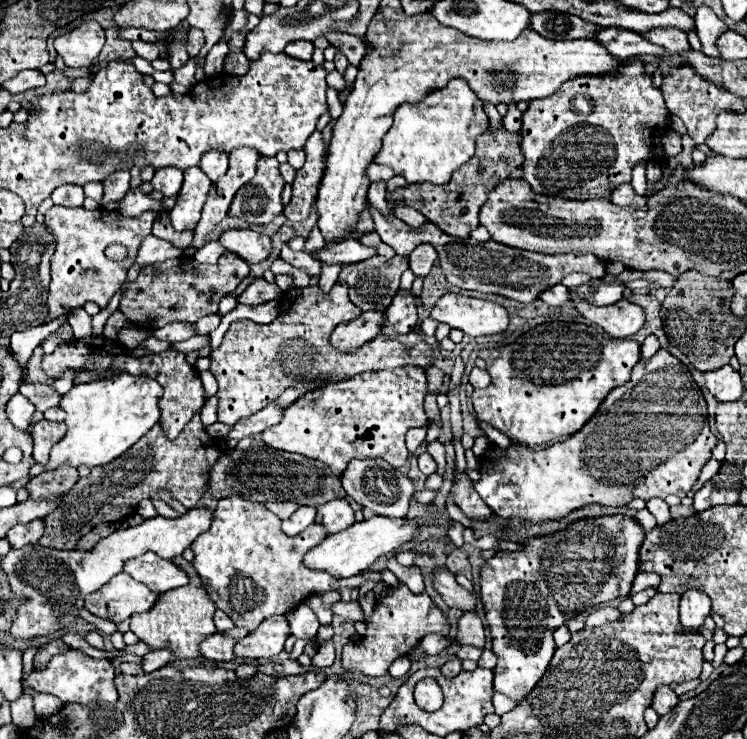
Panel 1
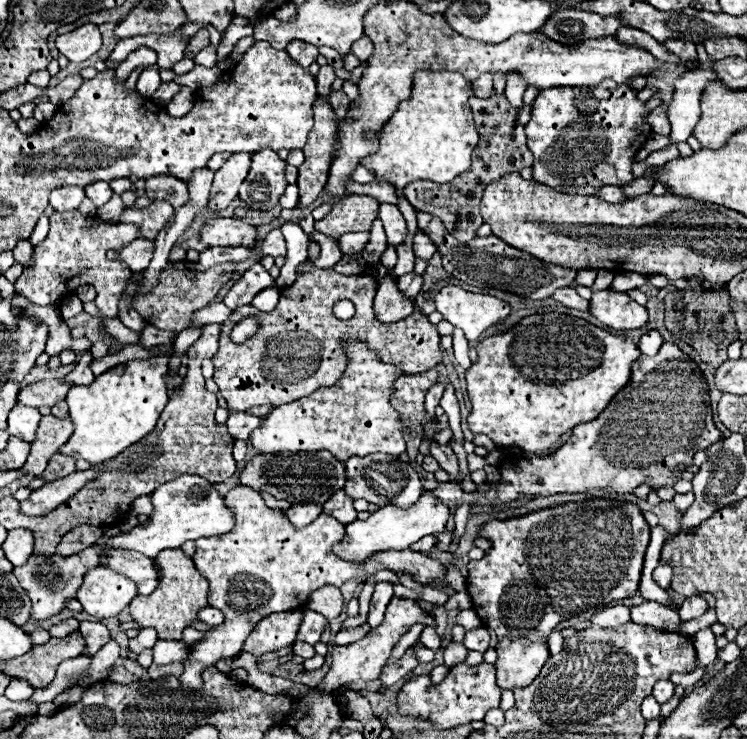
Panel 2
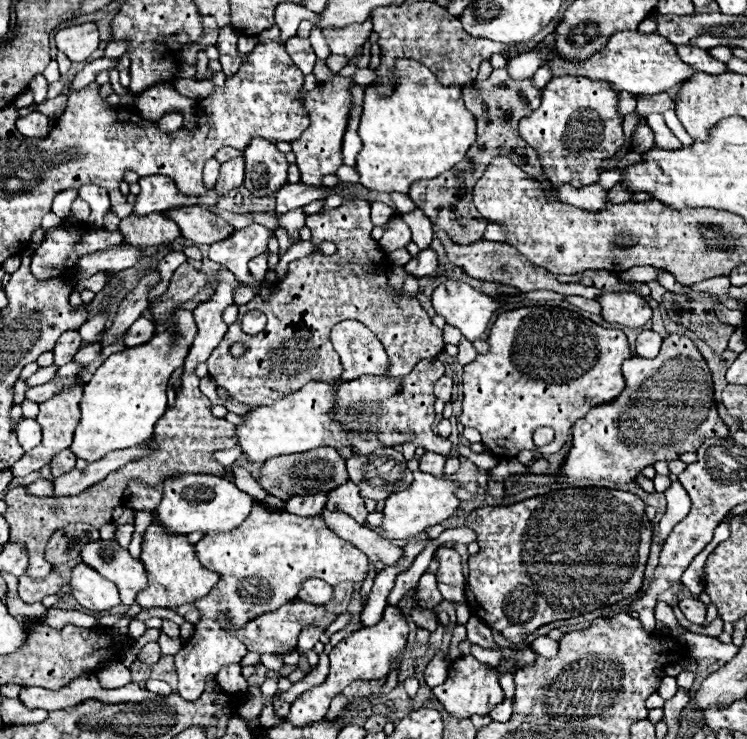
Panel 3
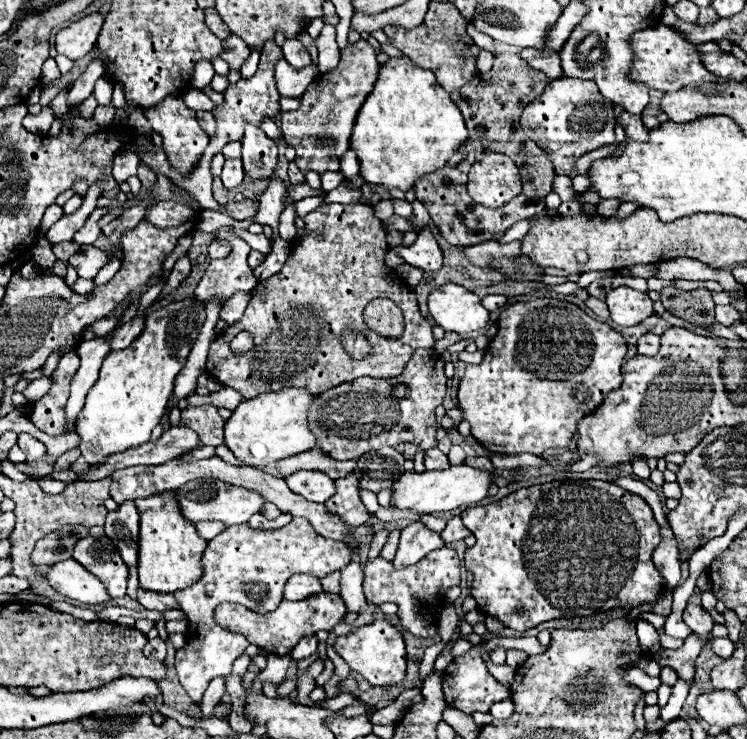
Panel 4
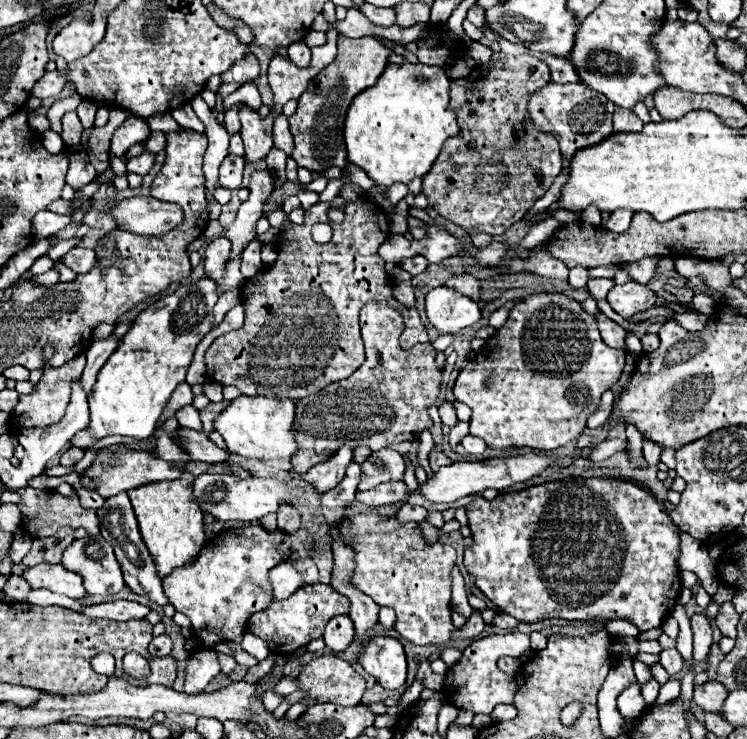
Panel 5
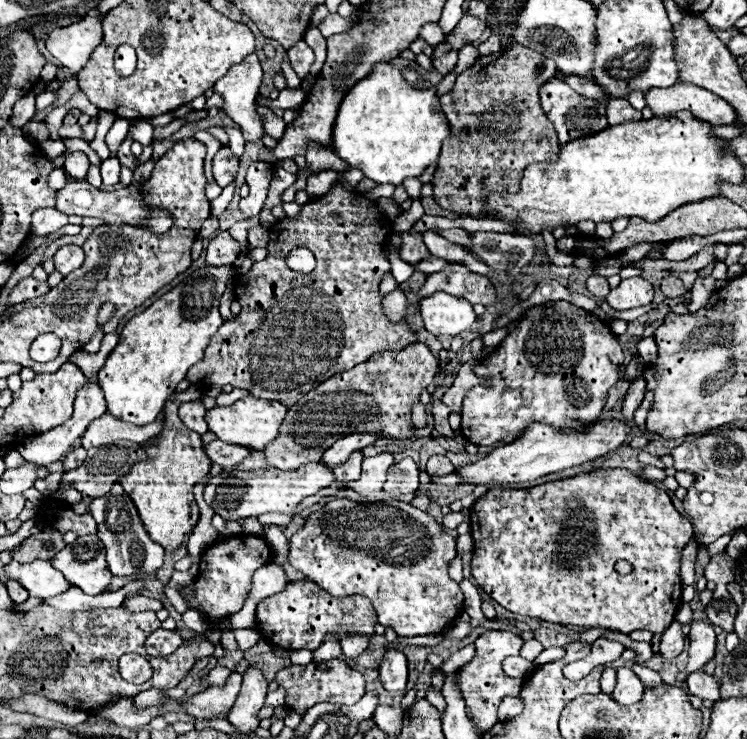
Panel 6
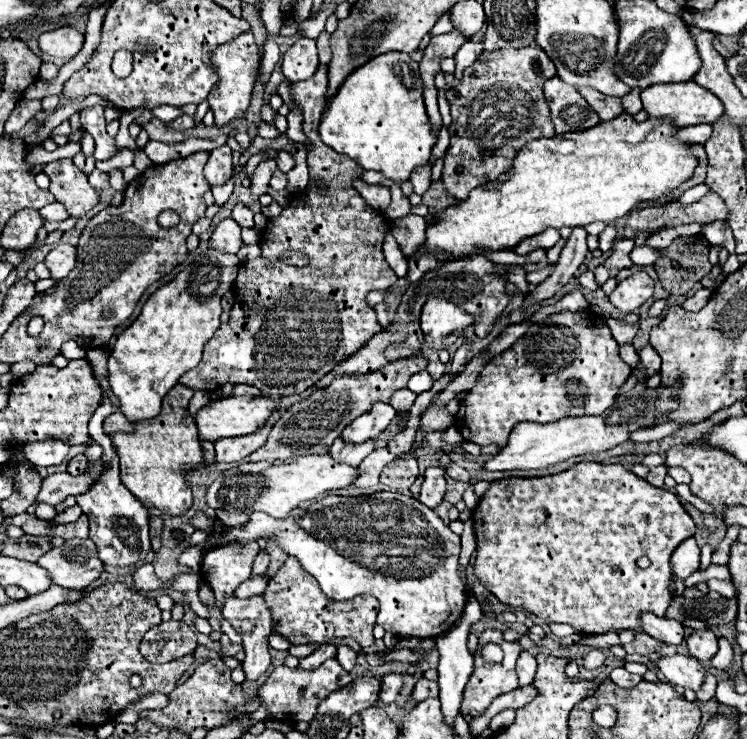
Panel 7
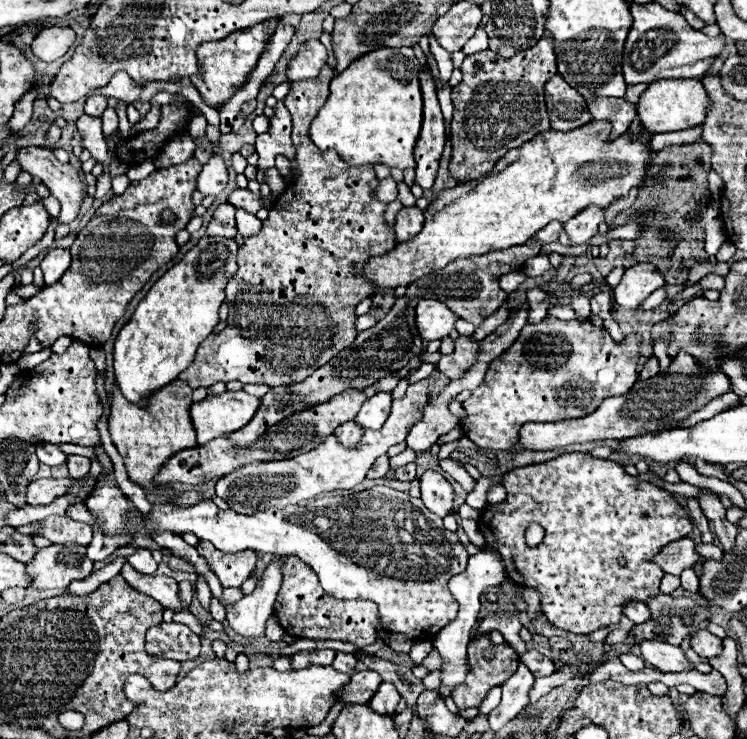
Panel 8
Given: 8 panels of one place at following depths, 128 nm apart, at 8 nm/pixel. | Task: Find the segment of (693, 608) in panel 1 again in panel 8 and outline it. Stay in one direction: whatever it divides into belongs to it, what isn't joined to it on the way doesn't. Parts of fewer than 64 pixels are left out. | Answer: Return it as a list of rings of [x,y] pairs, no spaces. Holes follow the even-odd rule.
[[[698,630],[698,632],[692,636],[690,644],[692,644],[692,650],[694,650],[698,656],[706,658],[706,660],[716,658],[716,656],[722,654],[722,638],[710,634],[708,630]]]

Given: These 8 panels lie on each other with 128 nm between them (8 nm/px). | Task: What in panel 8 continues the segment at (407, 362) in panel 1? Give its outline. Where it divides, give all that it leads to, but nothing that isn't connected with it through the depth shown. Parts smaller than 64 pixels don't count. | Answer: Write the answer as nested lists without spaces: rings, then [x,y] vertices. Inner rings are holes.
[[[324,66],[324,70],[320,70],[320,76],[312,82],[292,82],[288,96],[284,98],[284,104],[290,110],[294,122],[292,142],[296,146],[294,162],[298,166],[298,178],[282,192],[282,196],[276,198],[270,216],[262,222],[264,228],[256,236],[244,238],[244,244],[238,250],[238,272],[226,286],[226,328],[218,334],[208,336],[198,346],[194,362],[178,376],[192,388],[208,388],[216,382],[230,380],[240,380],[244,384],[290,386],[292,382],[300,382],[304,380],[304,376],[312,374],[316,366],[324,366],[324,362],[332,360],[356,338],[354,306],[372,296],[372,284],[366,280],[364,288],[364,280],[360,278],[362,266],[370,256],[386,254],[388,250],[392,250],[396,246],[396,234],[384,218],[388,204],[376,200],[374,196],[380,184],[374,174],[374,166],[348,166],[346,162],[340,162],[340,158],[336,158],[332,150],[320,150],[308,138],[308,126],[330,94],[328,84],[332,76],[334,70],[330,66]]]

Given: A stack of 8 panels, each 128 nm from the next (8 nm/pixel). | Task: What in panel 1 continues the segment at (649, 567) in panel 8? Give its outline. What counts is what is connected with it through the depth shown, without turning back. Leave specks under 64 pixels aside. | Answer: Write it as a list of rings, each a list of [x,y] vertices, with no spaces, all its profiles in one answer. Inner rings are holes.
[[[600,516],[600,518],[584,518],[574,524],[568,524],[566,530],[528,538],[518,544],[524,548],[520,552],[496,552],[494,558],[486,560],[478,572],[480,582],[480,600],[484,604],[486,622],[492,630],[492,652],[498,656],[498,664],[494,666],[494,690],[506,694],[512,700],[524,698],[536,682],[542,678],[548,668],[556,644],[552,640],[552,632],[562,626],[566,620],[586,612],[588,608],[610,602],[616,598],[626,598],[632,590],[632,582],[638,572],[638,552],[644,542],[644,528],[632,516]]]

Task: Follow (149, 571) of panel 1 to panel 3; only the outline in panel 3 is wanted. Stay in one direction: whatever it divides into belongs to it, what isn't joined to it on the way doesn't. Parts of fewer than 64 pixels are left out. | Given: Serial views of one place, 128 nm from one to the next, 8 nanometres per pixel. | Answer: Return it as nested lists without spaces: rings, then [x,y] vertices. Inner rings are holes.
[[[116,540],[88,542],[82,548],[80,556],[84,564],[118,586],[120,600],[126,606],[132,606],[140,588],[146,586],[144,566],[134,560],[128,550],[120,548]]]

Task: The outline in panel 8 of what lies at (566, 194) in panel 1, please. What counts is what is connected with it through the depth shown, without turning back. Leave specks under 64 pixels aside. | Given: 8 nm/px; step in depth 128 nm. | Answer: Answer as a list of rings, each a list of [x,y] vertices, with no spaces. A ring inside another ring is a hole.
[[[560,74],[546,82],[546,106],[550,114],[550,126],[556,132],[568,132],[592,120],[584,98],[580,98],[580,94],[572,90],[564,78],[560,78]]]

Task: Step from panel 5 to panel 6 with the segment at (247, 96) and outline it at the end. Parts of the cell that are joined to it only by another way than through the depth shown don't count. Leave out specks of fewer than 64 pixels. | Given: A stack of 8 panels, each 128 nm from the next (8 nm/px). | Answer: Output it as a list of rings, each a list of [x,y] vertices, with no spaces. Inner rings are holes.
[[[301,88],[296,90],[284,89],[279,92],[279,96],[276,100],[262,98],[262,102],[264,102],[264,106],[268,106],[269,108],[280,108],[286,110],[302,104],[305,98],[306,94]]]

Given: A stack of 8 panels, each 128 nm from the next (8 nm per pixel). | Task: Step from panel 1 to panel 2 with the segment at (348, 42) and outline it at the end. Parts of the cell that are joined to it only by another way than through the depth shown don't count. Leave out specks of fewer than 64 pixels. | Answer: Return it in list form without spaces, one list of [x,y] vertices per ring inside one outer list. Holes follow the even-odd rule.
[[[362,36],[360,40],[356,40],[352,44],[352,54],[358,56],[362,62],[366,62],[372,56],[372,52],[374,52],[374,44],[372,44],[372,40],[368,36]]]

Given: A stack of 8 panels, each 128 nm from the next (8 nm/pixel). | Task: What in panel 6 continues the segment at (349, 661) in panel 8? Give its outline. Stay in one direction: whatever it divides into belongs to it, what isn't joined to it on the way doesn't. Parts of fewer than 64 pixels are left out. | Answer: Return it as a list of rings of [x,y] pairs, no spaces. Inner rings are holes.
[[[342,638],[340,644],[346,658],[358,658],[368,648],[368,638]]]

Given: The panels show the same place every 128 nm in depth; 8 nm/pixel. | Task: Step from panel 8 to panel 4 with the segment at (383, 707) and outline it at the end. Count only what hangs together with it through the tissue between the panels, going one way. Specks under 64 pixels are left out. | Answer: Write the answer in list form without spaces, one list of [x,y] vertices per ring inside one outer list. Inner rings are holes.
[[[376,620],[374,624],[354,628],[346,636],[340,636],[334,650],[346,660],[346,664],[362,674],[372,686],[396,686],[406,676],[406,650],[398,628],[390,626],[388,620]]]

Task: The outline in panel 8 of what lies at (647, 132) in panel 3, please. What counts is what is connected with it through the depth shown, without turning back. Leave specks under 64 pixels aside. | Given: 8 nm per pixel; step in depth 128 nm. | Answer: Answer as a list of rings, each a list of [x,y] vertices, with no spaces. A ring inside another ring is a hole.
[[[640,82],[640,84],[636,84],[636,86],[628,86],[628,88],[626,88],[626,96],[624,96],[624,100],[636,104],[638,98],[642,96],[642,92],[644,92],[646,88],[648,88],[648,84],[644,84],[644,82]]]

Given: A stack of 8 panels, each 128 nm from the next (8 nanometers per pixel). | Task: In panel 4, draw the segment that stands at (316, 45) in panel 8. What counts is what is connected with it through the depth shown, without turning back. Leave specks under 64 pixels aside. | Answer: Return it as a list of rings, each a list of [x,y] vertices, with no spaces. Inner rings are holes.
[[[284,40],[282,52],[284,52],[284,58],[286,58],[294,68],[304,68],[304,66],[308,66],[308,64],[312,62],[308,50],[306,50],[306,48],[302,46],[302,42],[298,42],[298,40],[292,40],[292,42]]]

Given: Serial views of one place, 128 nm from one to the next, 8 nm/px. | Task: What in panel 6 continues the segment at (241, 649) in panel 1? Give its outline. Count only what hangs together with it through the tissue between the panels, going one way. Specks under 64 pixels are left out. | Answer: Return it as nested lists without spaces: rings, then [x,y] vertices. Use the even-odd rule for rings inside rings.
[[[292,580],[282,592],[264,598],[258,604],[256,622],[260,626],[260,634],[270,644],[278,644],[284,650],[306,648],[314,652],[328,636],[334,636],[338,640],[352,634],[372,638],[376,626],[376,610],[364,596],[332,598],[310,580]]]

